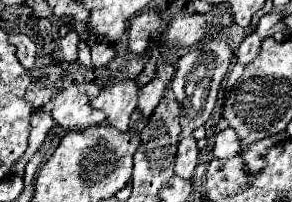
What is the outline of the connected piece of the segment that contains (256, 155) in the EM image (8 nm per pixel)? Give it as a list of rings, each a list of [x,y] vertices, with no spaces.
[[[269,137],[269,139],[265,139],[265,141],[255,141],[255,143],[251,143],[249,149],[243,153],[245,165],[247,165],[249,171],[253,171],[253,175],[255,175],[257,171],[261,171],[261,167],[265,167],[265,159],[263,159],[263,157],[265,157],[269,145],[275,145],[275,139],[271,141],[271,137]]]

